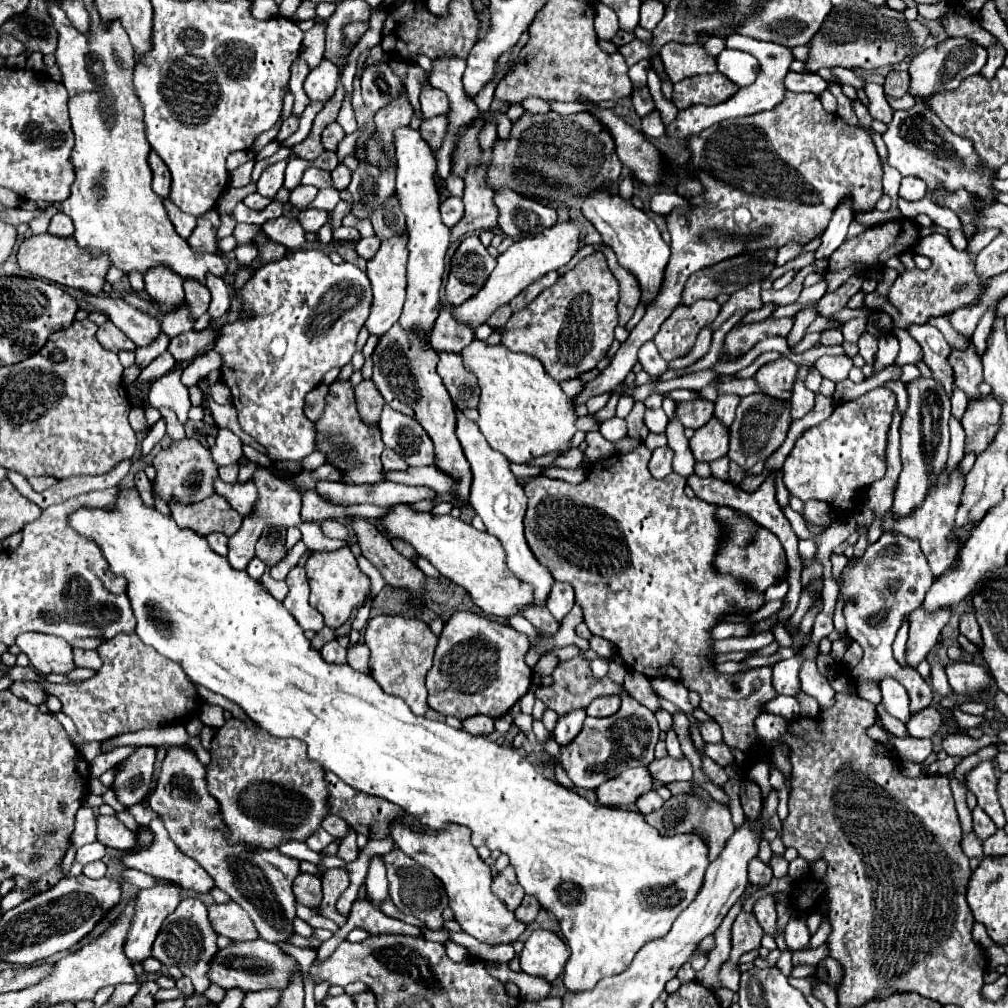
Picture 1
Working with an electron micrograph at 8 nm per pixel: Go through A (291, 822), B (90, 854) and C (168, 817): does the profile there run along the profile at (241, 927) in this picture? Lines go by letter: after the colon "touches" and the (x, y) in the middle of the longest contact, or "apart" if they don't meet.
A: apart
B: apart
C: touches (248, 916)

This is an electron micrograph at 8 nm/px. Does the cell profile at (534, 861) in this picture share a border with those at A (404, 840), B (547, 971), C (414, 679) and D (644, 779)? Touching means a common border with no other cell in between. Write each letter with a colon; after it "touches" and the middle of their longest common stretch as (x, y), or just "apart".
A: touches (462, 826)
B: touches (569, 953)
C: touches (396, 696)
D: touches (610, 807)

